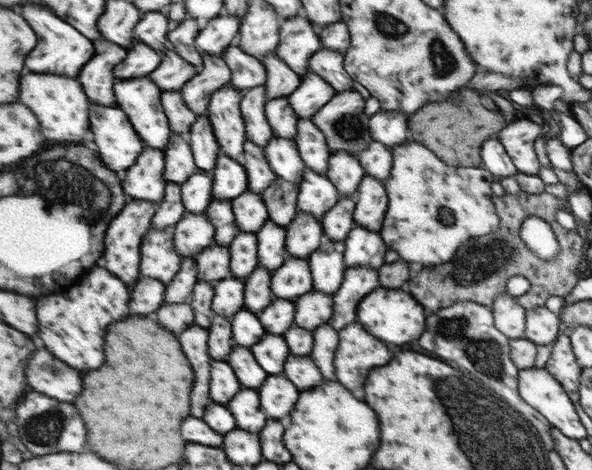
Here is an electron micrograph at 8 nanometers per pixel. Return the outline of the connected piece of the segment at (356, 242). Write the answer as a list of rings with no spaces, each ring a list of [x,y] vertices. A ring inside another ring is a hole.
[[[357,225],[344,241],[347,267],[370,267],[378,270],[385,264],[388,244],[380,232]]]

